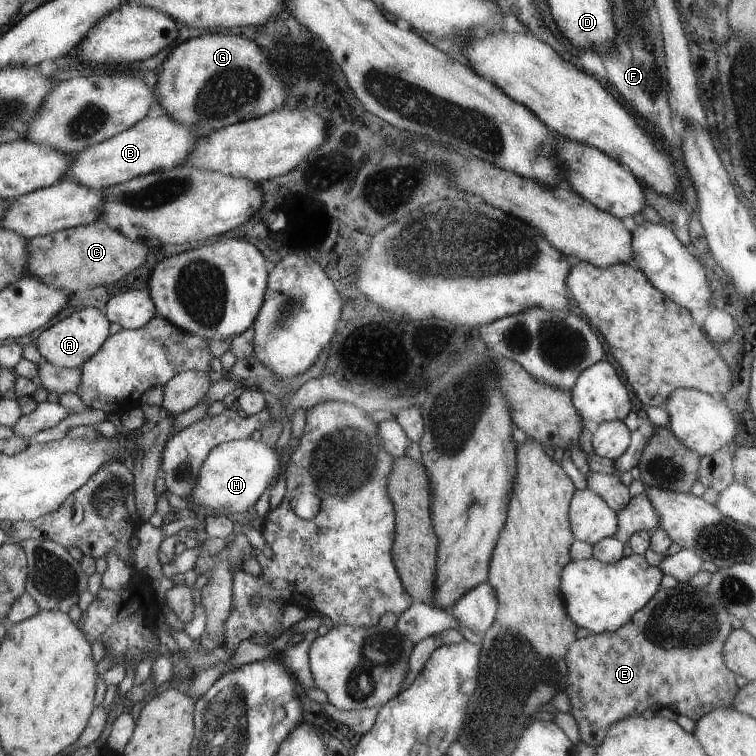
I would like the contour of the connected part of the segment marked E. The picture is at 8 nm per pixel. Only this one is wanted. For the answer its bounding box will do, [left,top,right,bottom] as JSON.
[565,583,739,748]

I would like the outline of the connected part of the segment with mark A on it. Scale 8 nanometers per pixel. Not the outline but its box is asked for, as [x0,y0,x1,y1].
[36,307,110,367]

